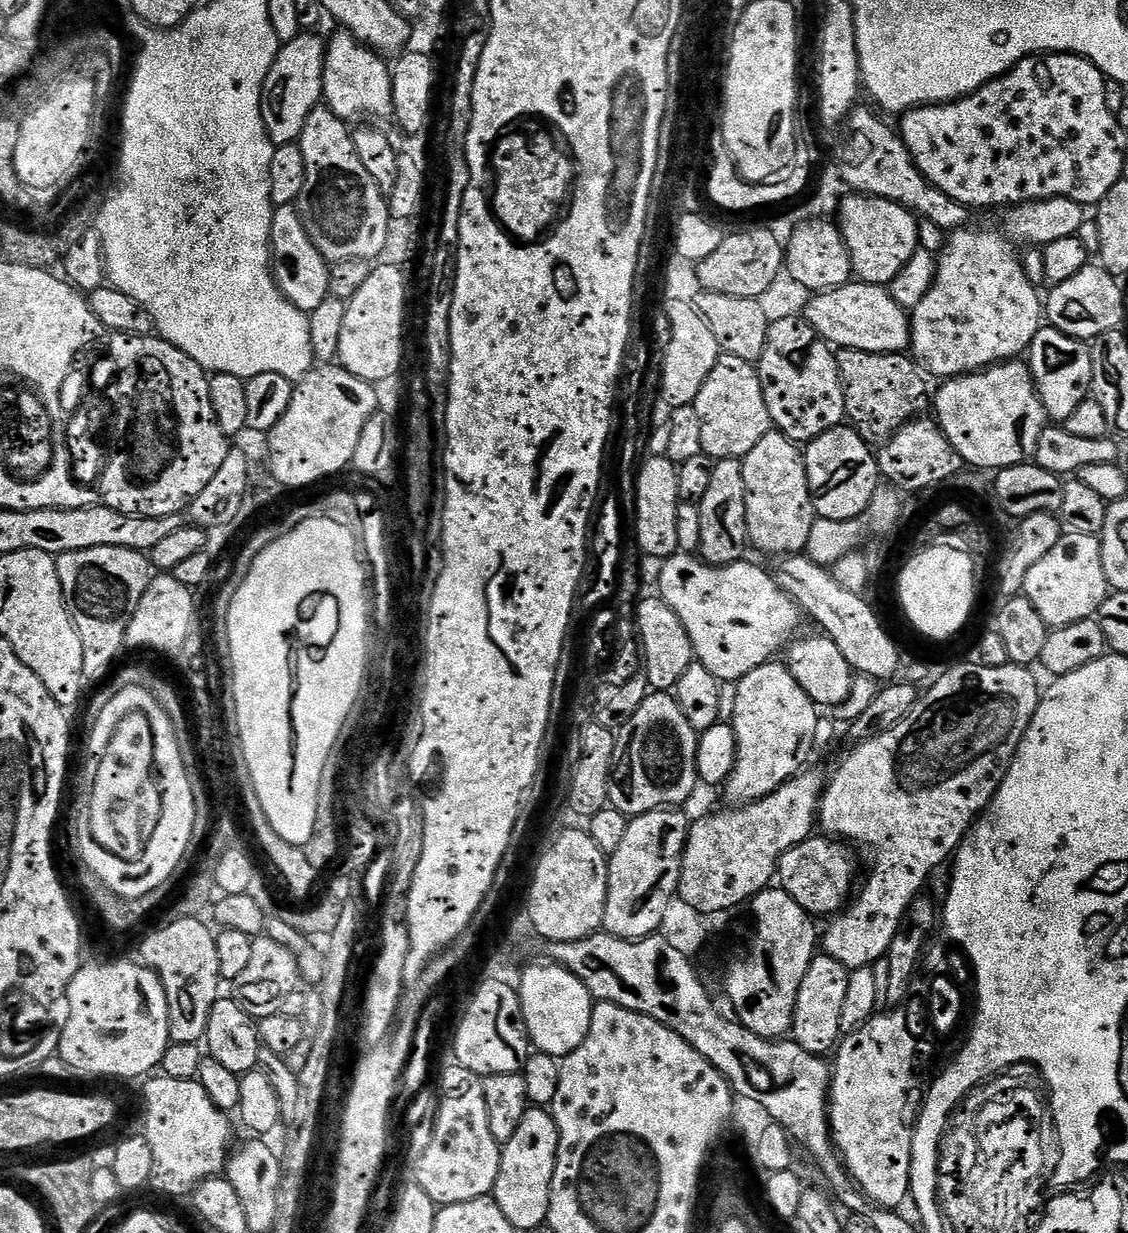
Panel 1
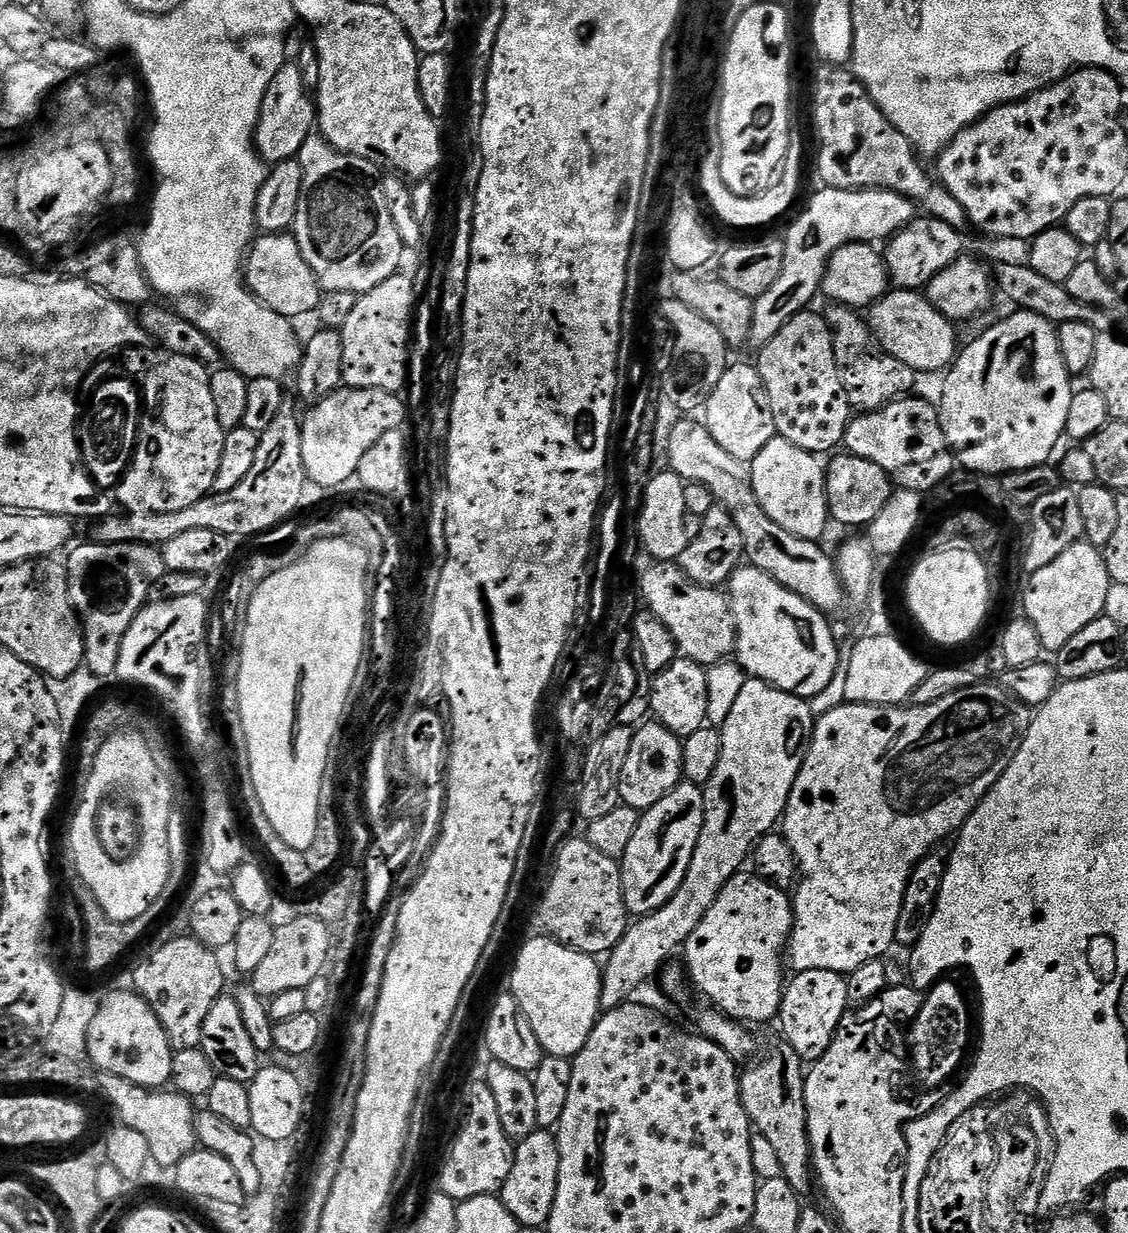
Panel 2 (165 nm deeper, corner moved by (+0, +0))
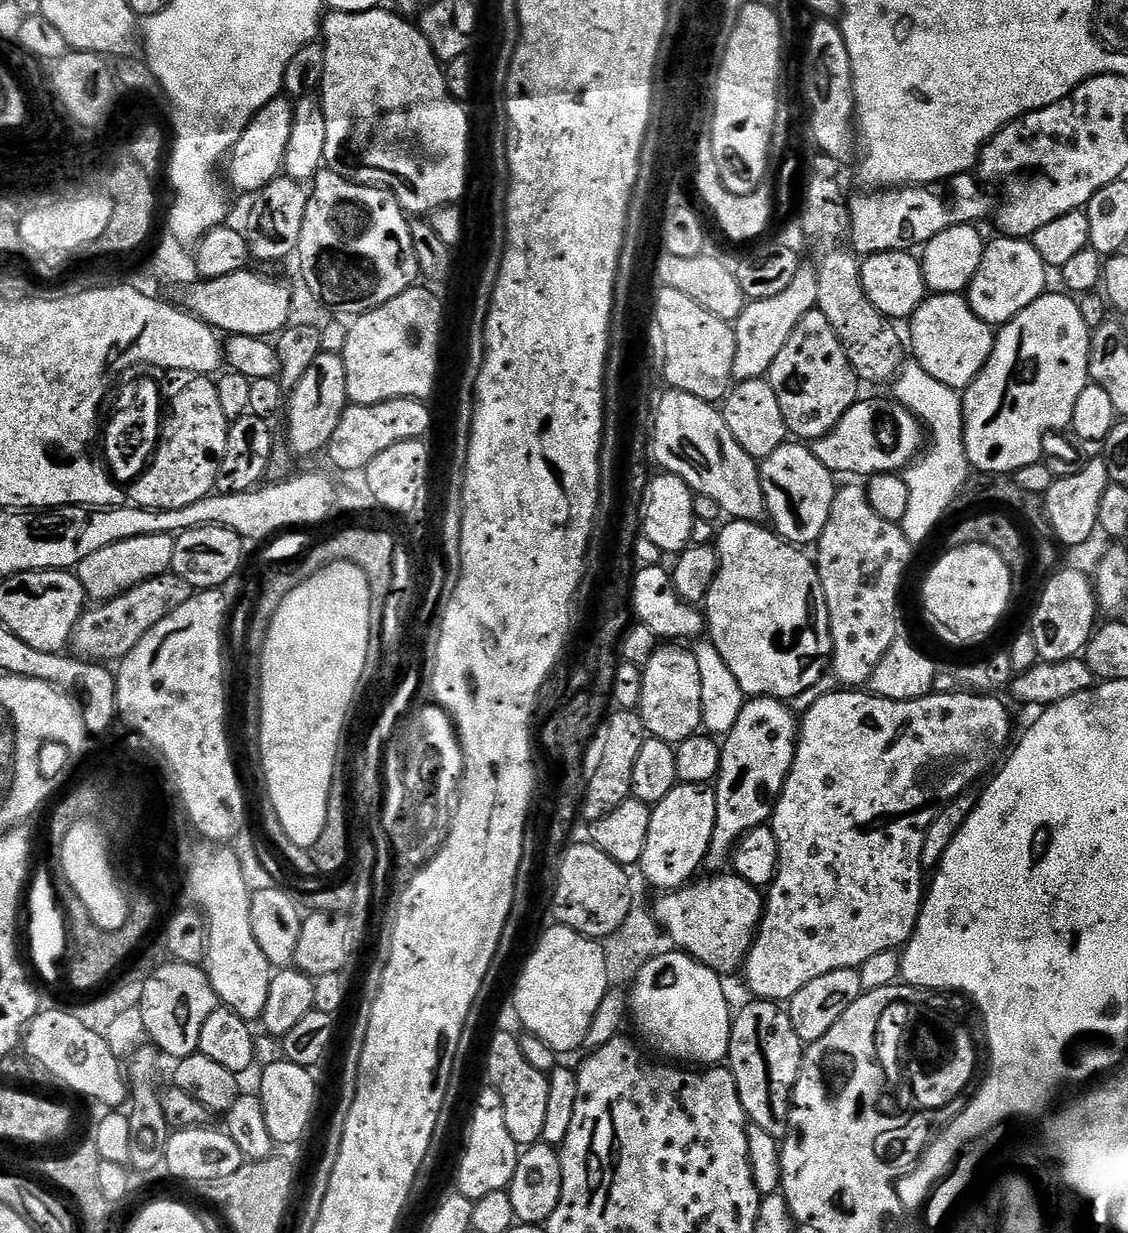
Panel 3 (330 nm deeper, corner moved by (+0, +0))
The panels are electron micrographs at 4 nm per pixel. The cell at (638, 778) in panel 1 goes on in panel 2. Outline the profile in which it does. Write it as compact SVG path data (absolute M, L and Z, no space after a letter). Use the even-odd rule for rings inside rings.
M644 722L632 733L630 754L626 758L626 766L622 766L620 779L620 799L631 808L647 810L662 802L670 790L674 790L682 782L684 767L682 766L681 737L676 736L666 726L655 722Z

